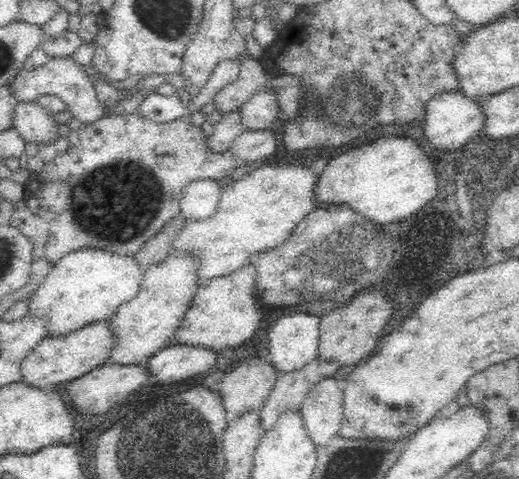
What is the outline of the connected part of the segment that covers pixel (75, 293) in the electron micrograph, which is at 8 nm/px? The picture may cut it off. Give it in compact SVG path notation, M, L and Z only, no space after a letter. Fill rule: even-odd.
M78 248L63 255L45 275L44 281L29 295L23 317L43 323L44 338L62 337L94 323L106 321L119 305L134 297L141 280L141 271L133 264L133 258L106 253L92 248Z

